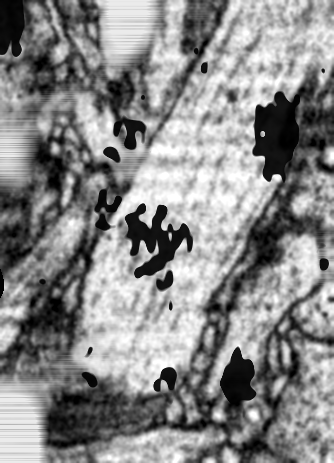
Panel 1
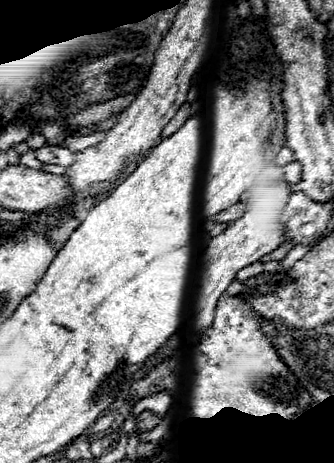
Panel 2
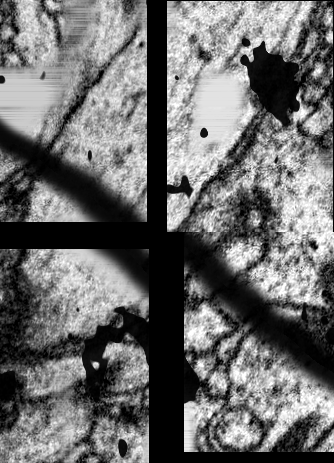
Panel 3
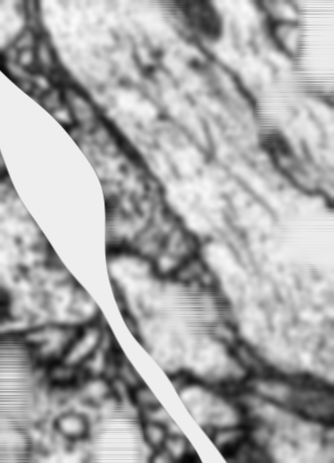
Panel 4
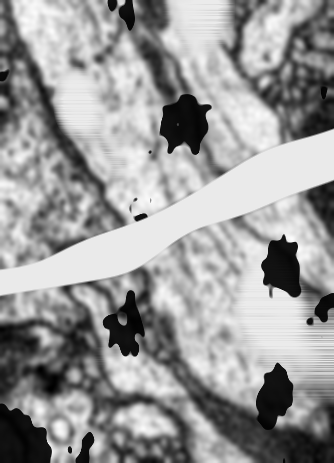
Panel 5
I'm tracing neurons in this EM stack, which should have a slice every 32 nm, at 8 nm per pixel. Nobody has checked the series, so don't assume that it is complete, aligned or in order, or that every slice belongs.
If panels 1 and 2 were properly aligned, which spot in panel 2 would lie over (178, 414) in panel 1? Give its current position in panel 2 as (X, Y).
(286, 160)

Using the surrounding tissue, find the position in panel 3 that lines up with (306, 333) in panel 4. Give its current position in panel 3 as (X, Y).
(73, 299)

